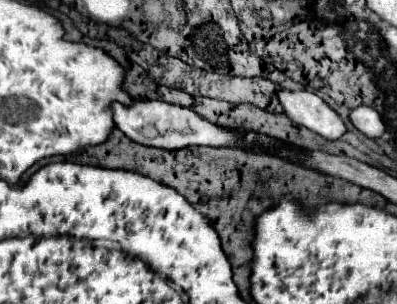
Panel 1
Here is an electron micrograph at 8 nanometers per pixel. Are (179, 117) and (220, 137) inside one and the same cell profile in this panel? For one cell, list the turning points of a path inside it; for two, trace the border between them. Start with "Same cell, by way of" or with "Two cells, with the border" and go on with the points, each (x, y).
Same cell, by way of (192, 117)

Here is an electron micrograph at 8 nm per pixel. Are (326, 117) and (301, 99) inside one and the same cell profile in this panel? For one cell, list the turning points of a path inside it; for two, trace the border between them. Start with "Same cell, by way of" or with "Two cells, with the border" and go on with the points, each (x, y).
Same cell, by way of (309, 116)

